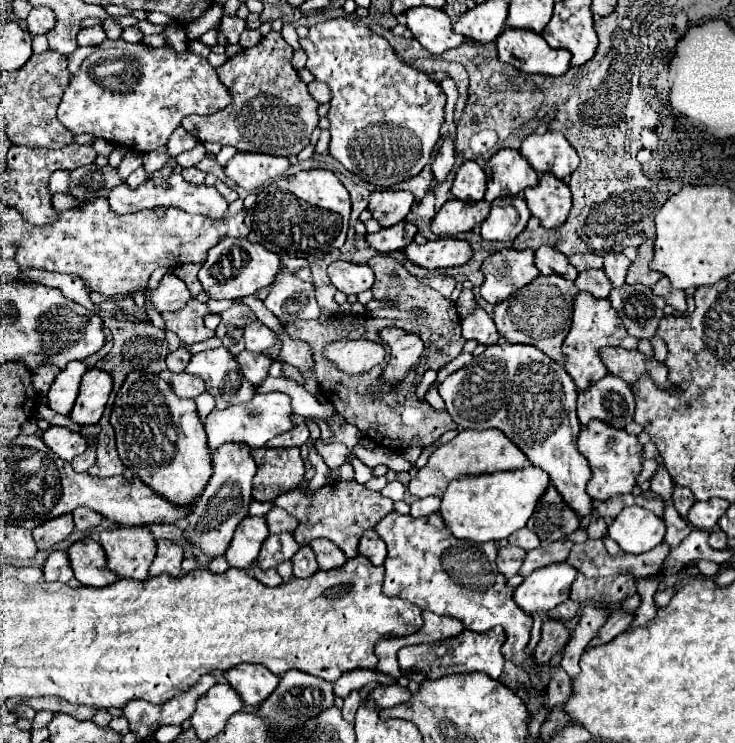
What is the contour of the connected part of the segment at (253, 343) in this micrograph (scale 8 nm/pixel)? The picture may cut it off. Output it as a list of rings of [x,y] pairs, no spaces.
[[[252,321],[244,327],[244,341],[246,341],[246,349],[252,353],[262,353],[264,349],[268,349],[274,343],[274,333],[260,321]]]

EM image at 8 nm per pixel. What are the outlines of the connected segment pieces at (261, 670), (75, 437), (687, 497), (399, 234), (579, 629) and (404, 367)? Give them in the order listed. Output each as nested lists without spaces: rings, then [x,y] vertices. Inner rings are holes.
[[[240,663],[224,673],[230,687],[244,697],[244,705],[258,705],[262,703],[280,683],[280,679],[268,671],[264,665],[254,663]]]
[[[52,425],[48,431],[44,431],[42,441],[64,461],[72,461],[76,455],[86,451],[86,441],[80,433],[74,433],[66,427]]]
[[[674,487],[674,505],[676,505],[676,509],[678,509],[678,513],[682,515],[682,517],[686,517],[688,515],[688,509],[692,507],[692,503],[696,501],[694,499],[694,495],[692,495],[692,491],[690,489],[684,489],[684,487]]]
[[[400,221],[400,225],[394,227],[382,227],[378,233],[368,233],[366,241],[372,249],[378,253],[390,253],[390,251],[402,251],[406,245],[414,241],[416,227],[408,221]]]
[[[584,605],[580,621],[576,625],[576,631],[572,633],[570,643],[564,649],[564,657],[562,657],[562,669],[570,675],[576,677],[576,673],[580,673],[580,655],[584,653],[588,641],[598,633],[600,625],[608,619],[608,611],[598,607],[598,605]]]
[[[386,327],[380,331],[380,335],[390,349],[390,363],[384,369],[384,379],[396,383],[414,367],[424,351],[424,343],[416,333],[406,333],[398,327]]]

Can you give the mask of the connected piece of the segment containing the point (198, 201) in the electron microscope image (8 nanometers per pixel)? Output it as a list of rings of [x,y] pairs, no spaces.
[[[174,173],[170,177],[152,177],[144,183],[140,183],[136,189],[130,189],[126,183],[122,183],[110,191],[108,201],[110,201],[112,211],[120,213],[120,215],[134,213],[140,209],[154,209],[154,207],[178,207],[188,213],[200,213],[200,215],[206,215],[212,219],[220,219],[224,215],[224,211],[228,209],[226,199],[214,187],[190,185],[184,181],[184,177],[180,173]]]

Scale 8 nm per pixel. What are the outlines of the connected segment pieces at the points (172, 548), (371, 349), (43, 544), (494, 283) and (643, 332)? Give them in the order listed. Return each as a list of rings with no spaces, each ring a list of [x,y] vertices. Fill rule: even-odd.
[[[158,541],[158,569],[150,569],[148,575],[156,577],[160,573],[168,573],[172,577],[180,577],[182,559],[184,559],[182,547],[178,547],[172,541]]]
[[[335,341],[324,347],[324,357],[342,373],[366,373],[382,363],[386,351],[374,341]]]
[[[72,515],[68,517],[56,517],[56,521],[46,521],[44,525],[34,529],[34,541],[38,549],[50,549],[52,545],[66,541],[74,529]]]
[[[532,249],[496,251],[484,259],[482,273],[486,281],[480,287],[480,295],[492,305],[504,297],[510,297],[516,289],[528,285],[534,277],[540,275],[534,265]]]
[[[622,285],[608,295],[626,331],[636,339],[650,339],[656,335],[656,325],[664,317],[666,303],[644,285]]]

